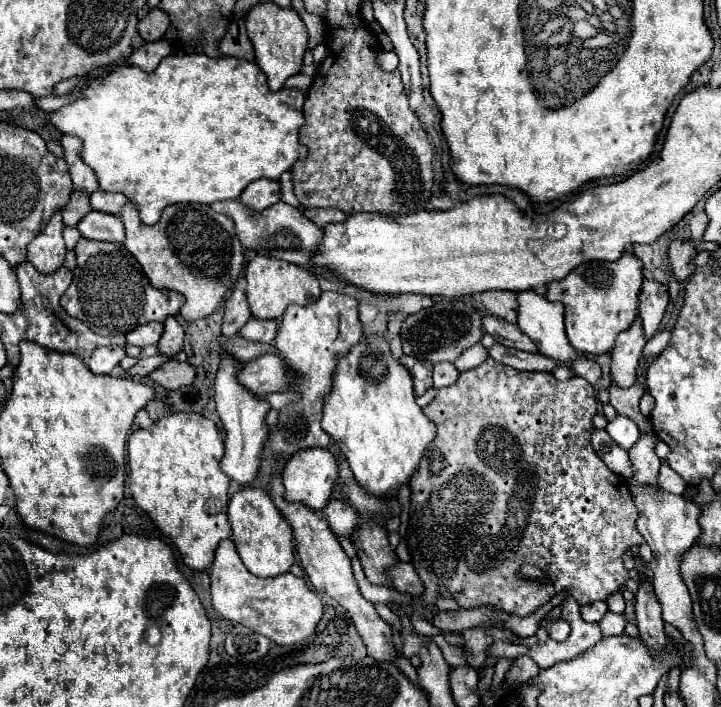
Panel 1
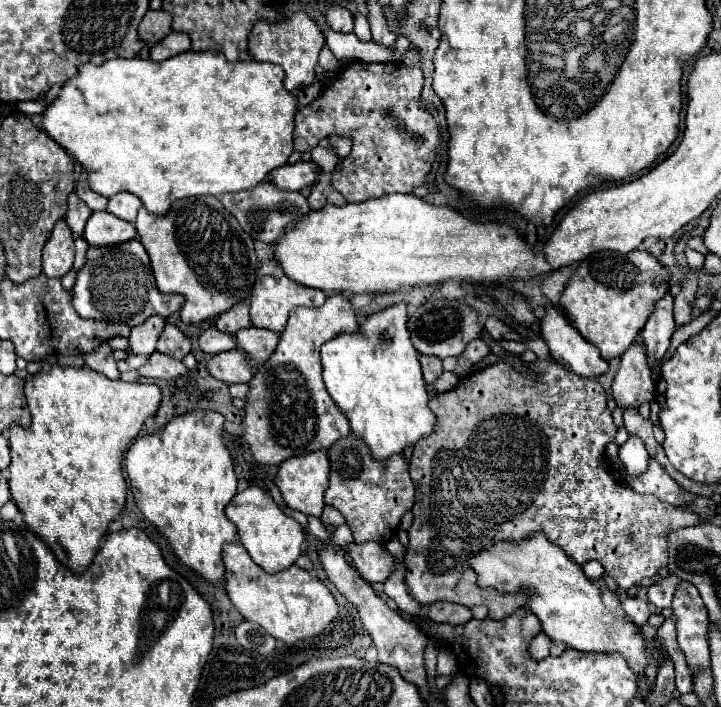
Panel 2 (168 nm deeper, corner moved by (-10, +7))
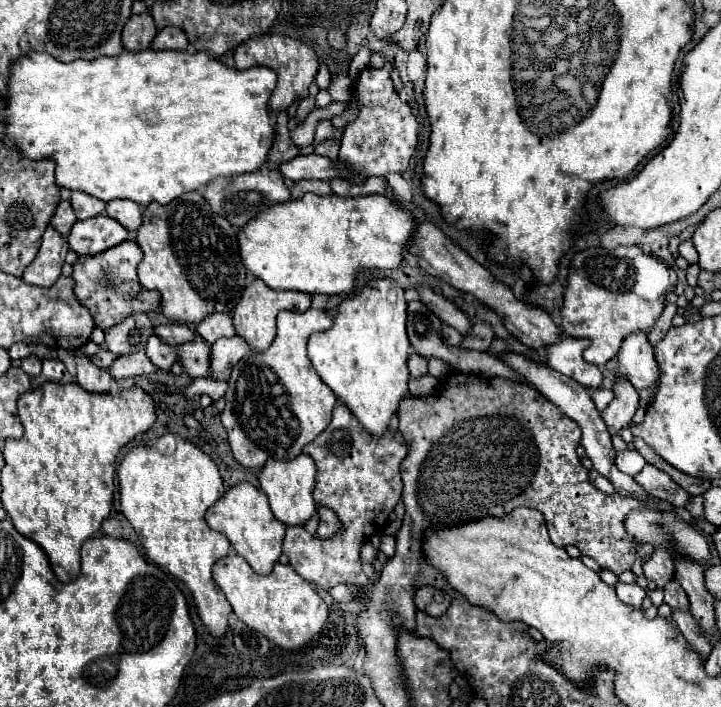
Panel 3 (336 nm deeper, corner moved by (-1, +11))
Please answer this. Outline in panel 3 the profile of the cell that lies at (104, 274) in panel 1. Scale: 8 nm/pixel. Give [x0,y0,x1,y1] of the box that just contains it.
[74,240,160,330]

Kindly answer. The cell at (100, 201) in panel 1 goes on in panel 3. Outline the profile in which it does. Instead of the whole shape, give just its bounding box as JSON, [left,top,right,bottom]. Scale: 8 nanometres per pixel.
[106,200,144,234]

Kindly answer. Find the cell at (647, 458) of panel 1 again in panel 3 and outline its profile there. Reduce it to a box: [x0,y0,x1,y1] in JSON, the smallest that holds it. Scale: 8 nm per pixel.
[634,464,688,506]

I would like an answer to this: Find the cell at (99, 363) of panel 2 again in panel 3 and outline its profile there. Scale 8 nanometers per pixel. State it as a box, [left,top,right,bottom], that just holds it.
[76,350,112,394]

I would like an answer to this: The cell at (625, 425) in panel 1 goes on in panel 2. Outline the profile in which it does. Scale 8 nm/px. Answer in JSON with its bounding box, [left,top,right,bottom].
[619,436,649,476]

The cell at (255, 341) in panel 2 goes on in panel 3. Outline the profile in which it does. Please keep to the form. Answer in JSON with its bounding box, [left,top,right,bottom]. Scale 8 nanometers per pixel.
[210,336,252,380]

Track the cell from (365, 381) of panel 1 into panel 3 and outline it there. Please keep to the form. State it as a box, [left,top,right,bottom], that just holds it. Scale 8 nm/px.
[308,278,410,434]

